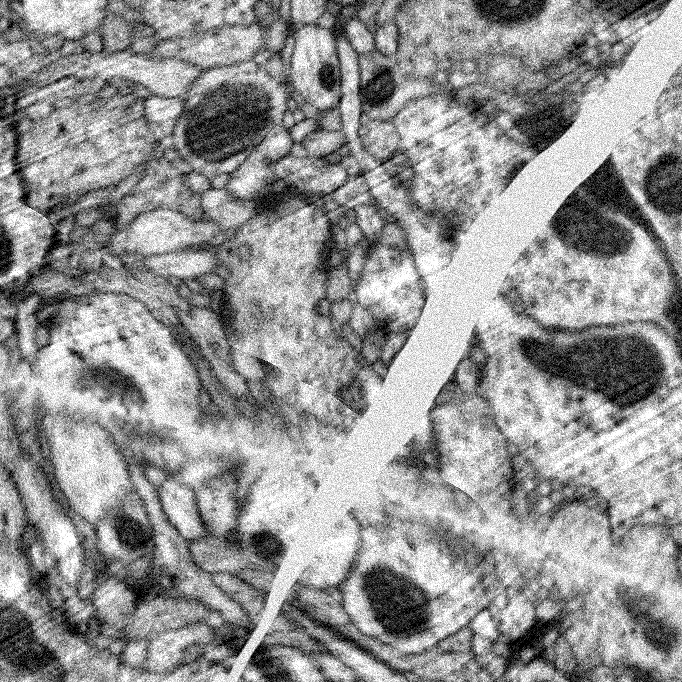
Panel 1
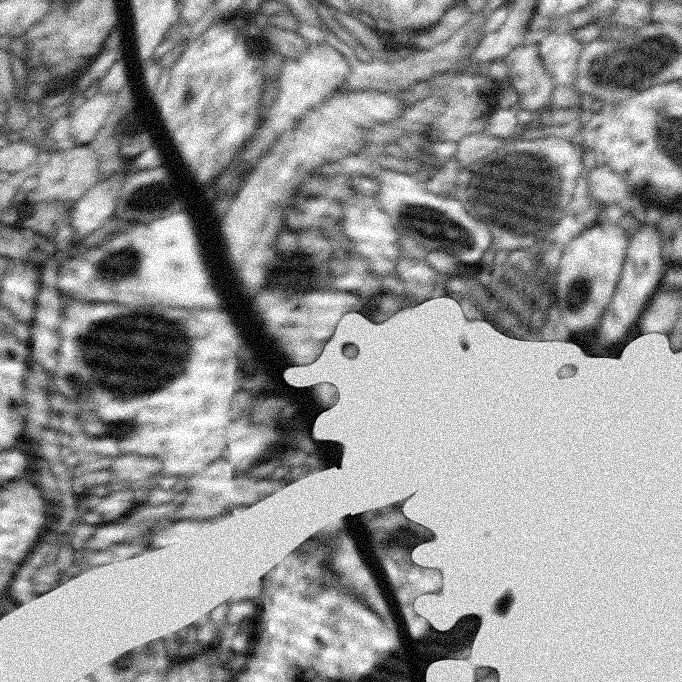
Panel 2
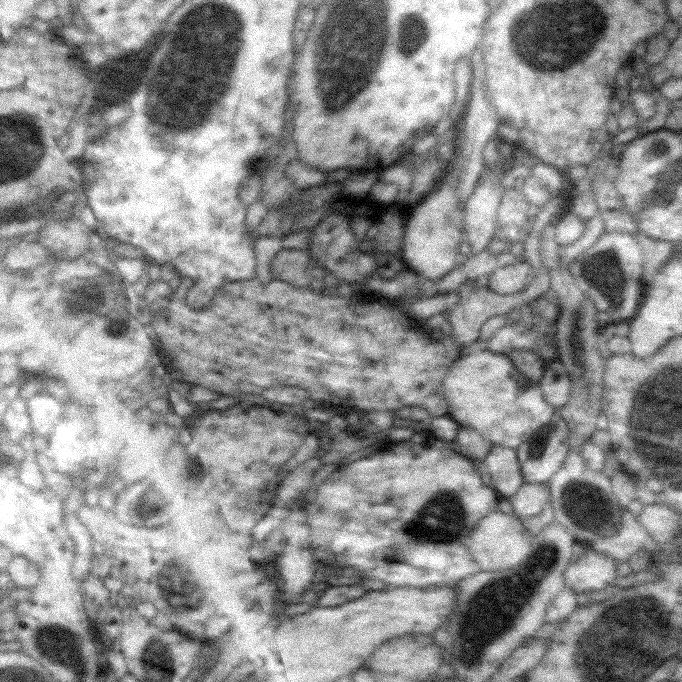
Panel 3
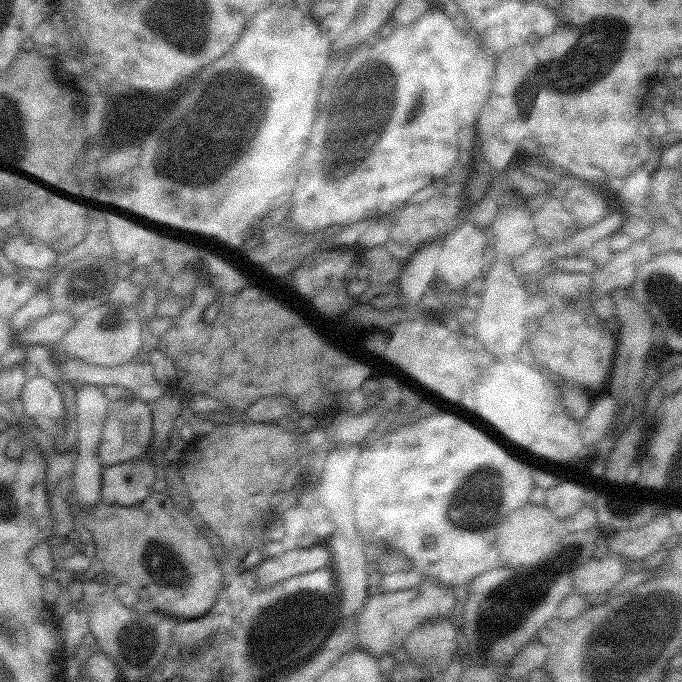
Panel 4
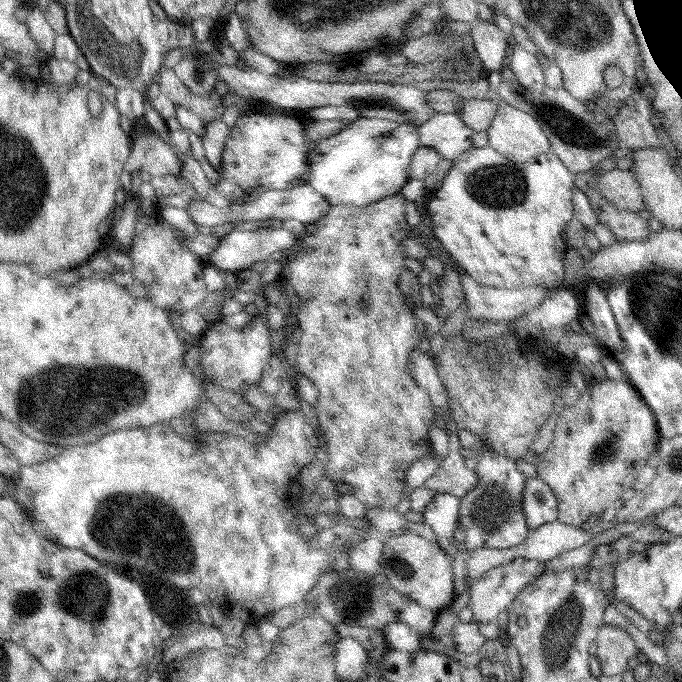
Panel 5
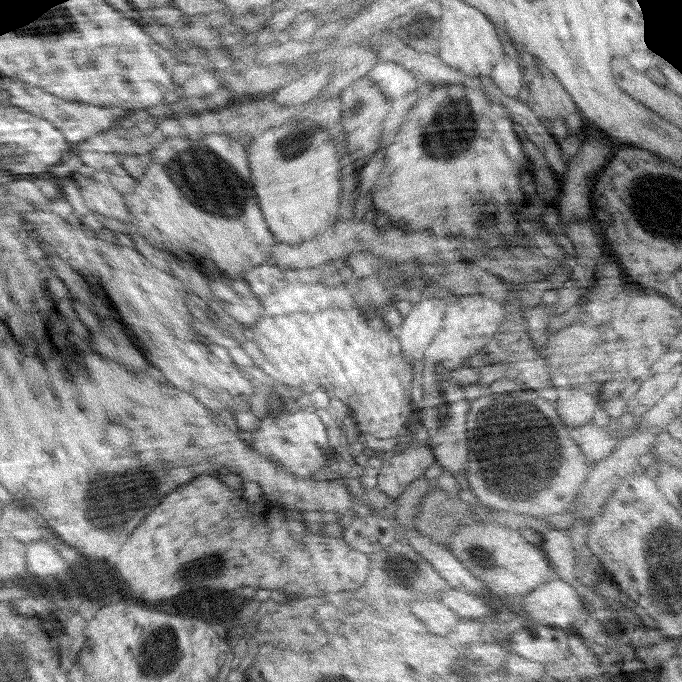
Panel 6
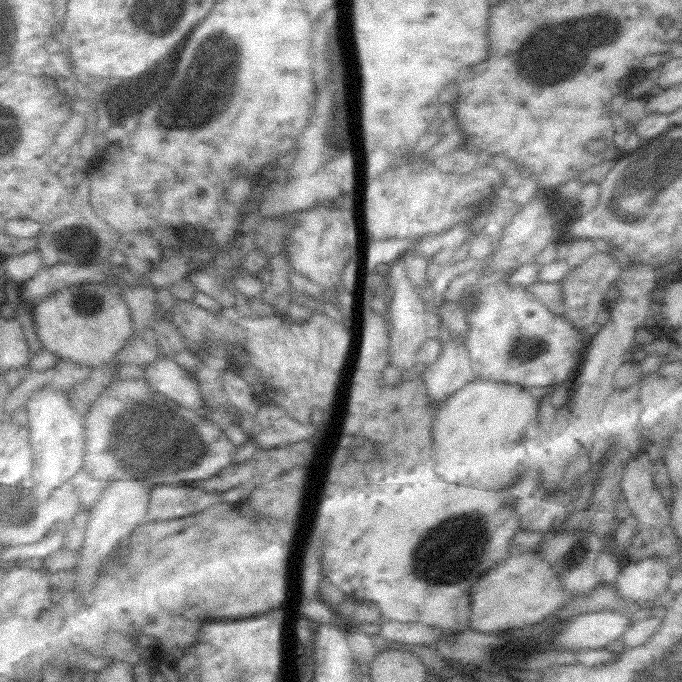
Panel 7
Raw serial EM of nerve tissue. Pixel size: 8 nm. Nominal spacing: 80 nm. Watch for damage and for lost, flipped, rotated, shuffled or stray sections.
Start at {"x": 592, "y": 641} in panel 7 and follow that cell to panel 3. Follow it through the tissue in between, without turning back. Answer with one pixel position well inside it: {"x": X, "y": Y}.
{"x": 596, "y": 570}

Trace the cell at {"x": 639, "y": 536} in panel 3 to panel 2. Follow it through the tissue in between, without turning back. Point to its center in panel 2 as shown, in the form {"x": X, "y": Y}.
{"x": 90, "y": 113}

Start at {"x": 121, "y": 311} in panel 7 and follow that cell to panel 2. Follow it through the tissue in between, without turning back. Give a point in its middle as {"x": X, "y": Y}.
{"x": 584, "y": 278}

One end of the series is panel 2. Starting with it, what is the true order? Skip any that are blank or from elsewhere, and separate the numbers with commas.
2, 6, 1, 7, 5, 4, 3

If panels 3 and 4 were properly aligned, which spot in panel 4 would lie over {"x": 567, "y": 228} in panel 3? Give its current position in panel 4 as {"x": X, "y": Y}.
{"x": 619, "y": 239}

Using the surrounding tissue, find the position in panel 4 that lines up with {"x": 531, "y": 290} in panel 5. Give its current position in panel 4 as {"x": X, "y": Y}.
{"x": 345, "y": 496}

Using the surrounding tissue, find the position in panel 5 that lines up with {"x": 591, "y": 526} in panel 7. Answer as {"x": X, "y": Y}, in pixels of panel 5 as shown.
{"x": 466, "y": 104}

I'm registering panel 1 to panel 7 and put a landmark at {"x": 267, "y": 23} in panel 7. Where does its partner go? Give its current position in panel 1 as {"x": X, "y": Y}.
{"x": 642, "y": 285}

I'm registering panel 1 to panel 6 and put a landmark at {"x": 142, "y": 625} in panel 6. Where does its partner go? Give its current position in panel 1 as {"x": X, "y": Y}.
{"x": 668, "y": 228}

